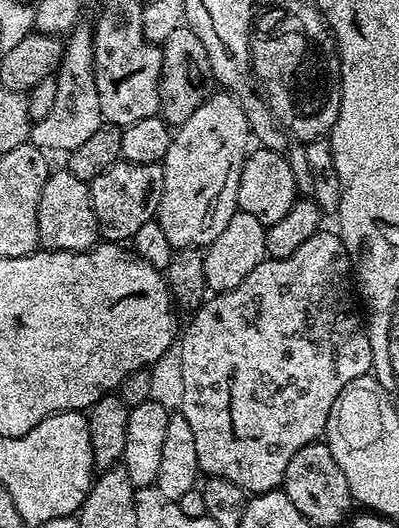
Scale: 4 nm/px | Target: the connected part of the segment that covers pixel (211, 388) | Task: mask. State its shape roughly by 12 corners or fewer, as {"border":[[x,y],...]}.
{"border":[[339,234],[183,328],[201,472],[277,490],[372,371]]}

